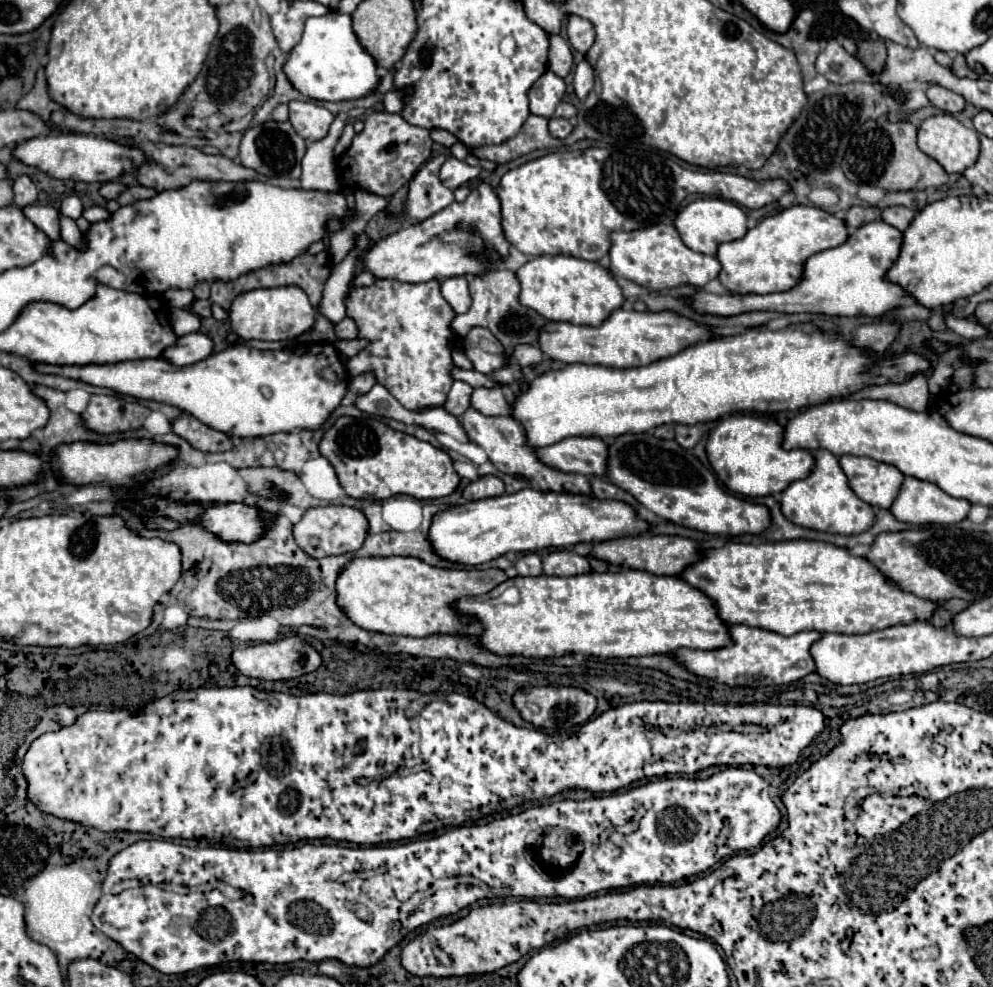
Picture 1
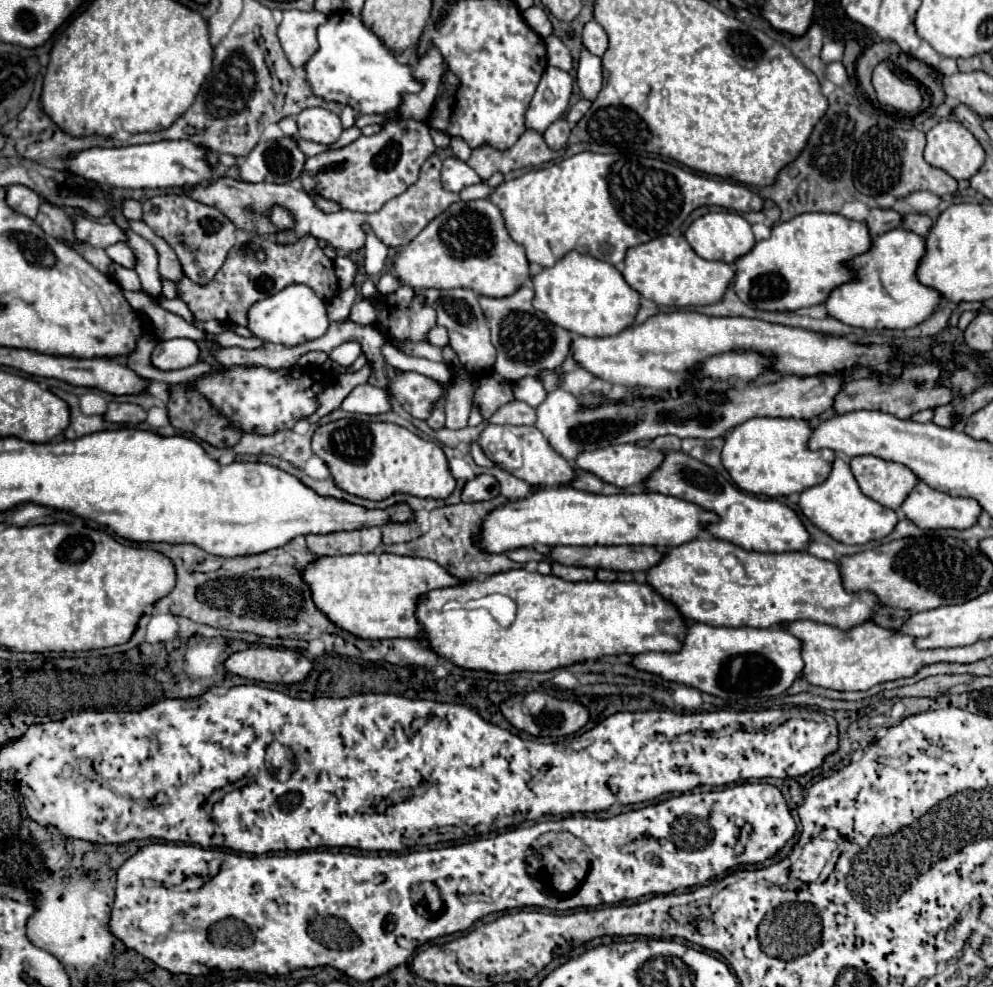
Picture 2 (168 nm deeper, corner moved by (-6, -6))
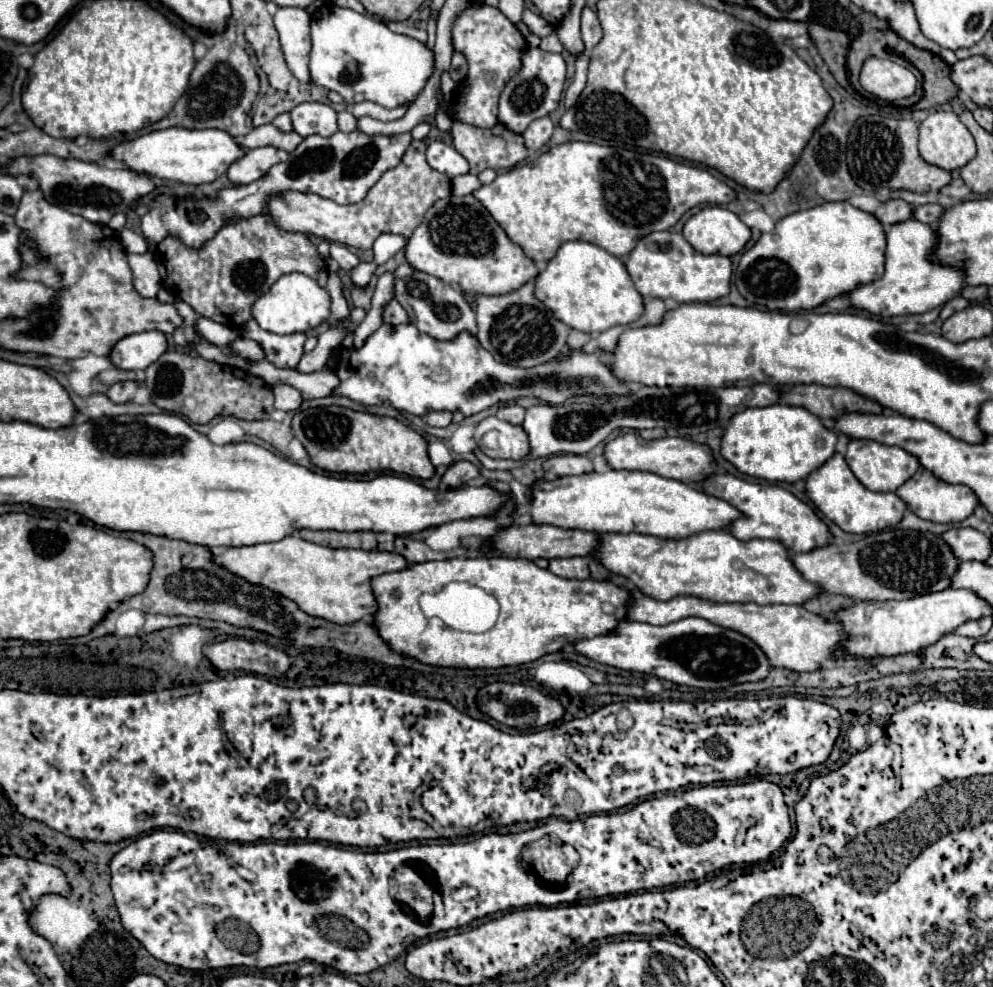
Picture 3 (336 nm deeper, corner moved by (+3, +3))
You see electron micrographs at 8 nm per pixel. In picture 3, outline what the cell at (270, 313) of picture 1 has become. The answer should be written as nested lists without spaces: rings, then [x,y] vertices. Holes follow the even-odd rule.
[[[293,272],[281,276],[261,298],[257,298],[251,306],[251,314],[257,320],[257,324],[267,332],[295,334],[313,330],[319,324],[323,324],[323,320],[327,320],[329,316],[329,304],[331,298],[327,296],[325,288],[315,284],[315,280],[311,280],[309,276]]]

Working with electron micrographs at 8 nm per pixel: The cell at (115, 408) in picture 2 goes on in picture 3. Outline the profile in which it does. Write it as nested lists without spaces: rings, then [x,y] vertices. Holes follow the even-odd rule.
[[[119,382],[119,384],[113,384],[107,390],[107,398],[117,402],[117,404],[123,404],[123,402],[131,402],[135,392],[137,392],[137,384],[135,382]]]

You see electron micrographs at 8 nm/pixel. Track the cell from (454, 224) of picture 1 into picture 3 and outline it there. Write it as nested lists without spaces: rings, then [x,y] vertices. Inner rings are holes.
[[[471,194],[455,196],[455,204],[453,200],[437,200],[427,210],[425,220],[407,238],[405,260],[415,270],[457,284],[463,292],[473,294],[513,292],[539,274],[535,262],[509,240],[487,208]]]

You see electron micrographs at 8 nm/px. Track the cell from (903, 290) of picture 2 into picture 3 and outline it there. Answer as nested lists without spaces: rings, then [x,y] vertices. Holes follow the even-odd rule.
[[[905,220],[889,226],[885,230],[887,250],[885,250],[885,274],[869,284],[861,284],[851,292],[843,294],[853,308],[865,310],[875,316],[891,318],[891,316],[907,316],[907,314],[923,314],[929,312],[947,300],[955,298],[963,286],[963,272],[955,268],[945,268],[939,264],[931,264],[927,260],[931,248],[937,244],[935,230],[919,220]]]

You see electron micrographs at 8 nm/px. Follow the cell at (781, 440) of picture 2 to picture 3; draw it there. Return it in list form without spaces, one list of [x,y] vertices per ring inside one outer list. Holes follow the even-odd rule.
[[[773,404],[765,408],[745,408],[743,412],[735,414],[729,420],[729,426],[725,428],[721,440],[721,456],[727,462],[731,462],[739,472],[749,474],[753,478],[763,478],[769,482],[797,482],[803,480],[807,474],[811,474],[815,468],[819,468],[825,460],[829,460],[835,454],[835,442],[837,442],[837,434],[825,428],[815,414],[799,406]]]

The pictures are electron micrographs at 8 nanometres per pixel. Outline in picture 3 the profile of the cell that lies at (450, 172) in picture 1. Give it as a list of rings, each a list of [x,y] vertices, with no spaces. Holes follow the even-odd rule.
[[[435,140],[427,146],[427,162],[431,168],[447,174],[449,178],[455,178],[455,176],[469,172],[467,160],[453,146],[439,142],[439,140]]]

